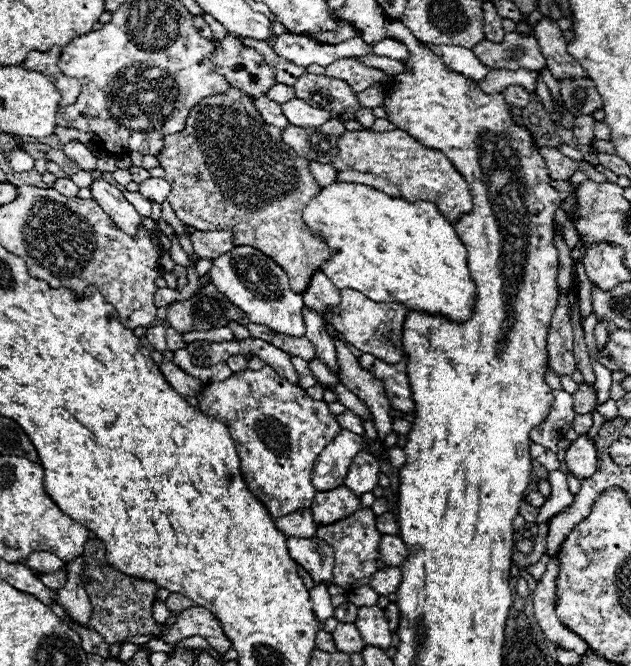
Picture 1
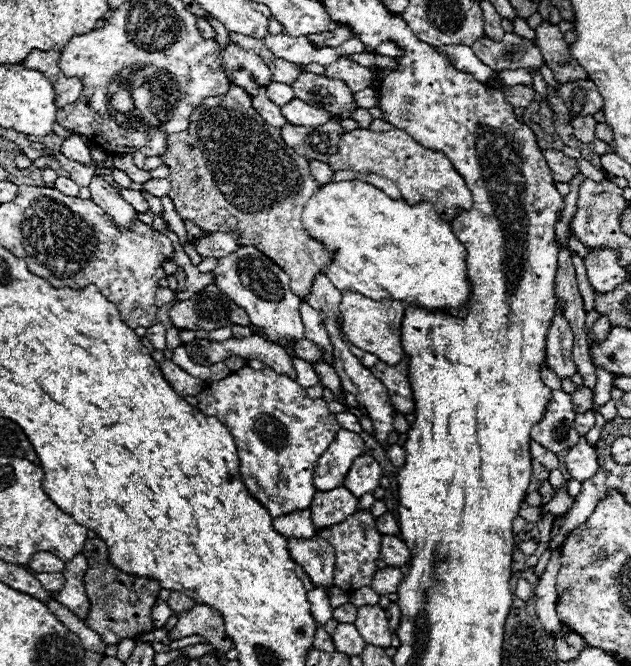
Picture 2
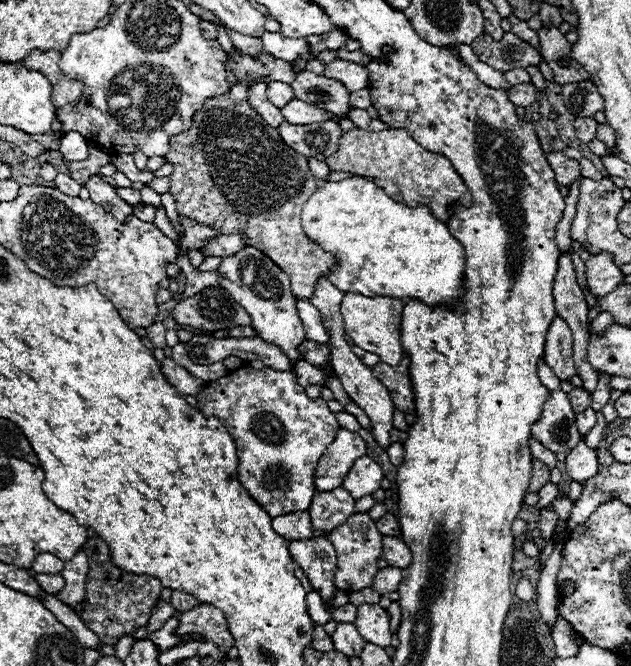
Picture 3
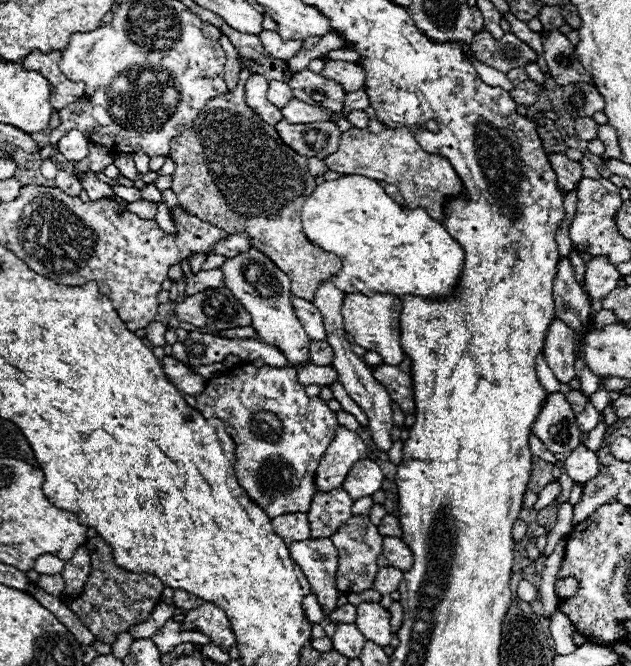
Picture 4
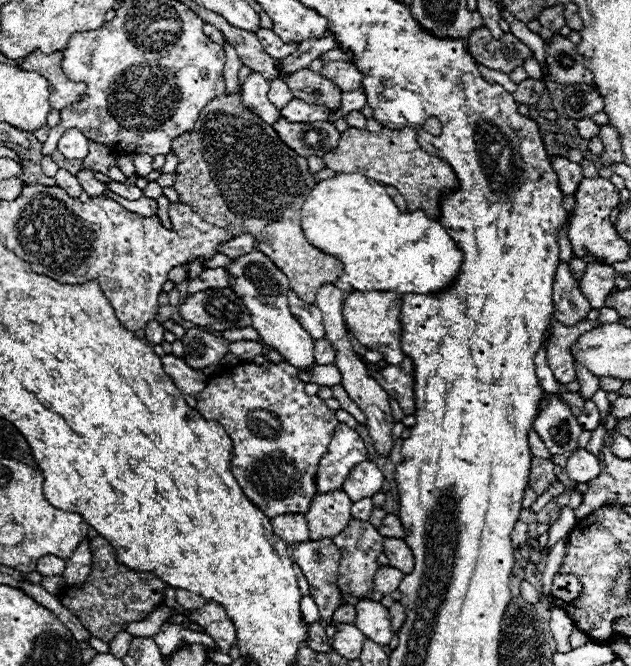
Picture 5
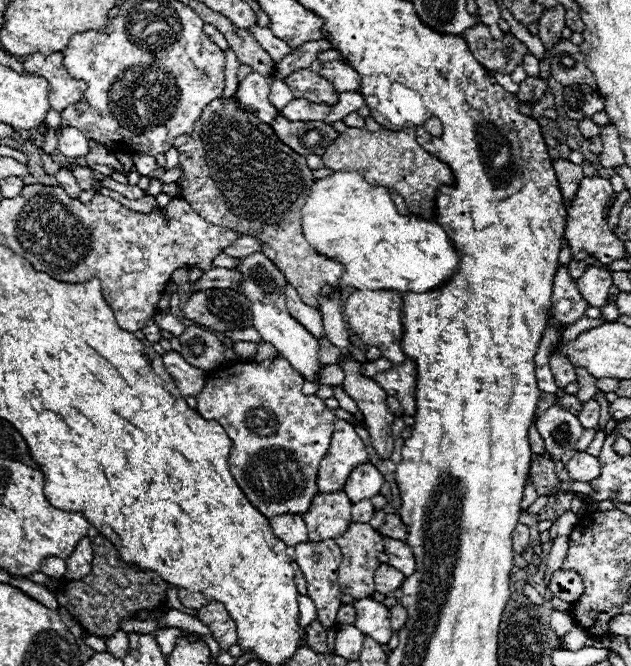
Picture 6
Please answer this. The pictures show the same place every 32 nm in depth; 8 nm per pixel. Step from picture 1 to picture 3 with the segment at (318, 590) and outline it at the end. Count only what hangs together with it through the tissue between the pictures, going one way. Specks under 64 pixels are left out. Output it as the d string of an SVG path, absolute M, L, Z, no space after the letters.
M310 592L308 594L308 604L310 604L310 616L312 616L314 622L322 624L322 622L330 620L330 612L326 612L326 606L322 604L318 592Z

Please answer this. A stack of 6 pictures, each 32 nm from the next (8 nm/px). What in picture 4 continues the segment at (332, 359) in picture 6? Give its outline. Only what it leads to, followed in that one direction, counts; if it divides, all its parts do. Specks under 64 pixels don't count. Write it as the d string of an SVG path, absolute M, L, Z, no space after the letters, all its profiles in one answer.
M318 340L318 342L310 344L310 360L312 360L312 364L328 366L328 364L332 364L332 358L334 358L334 352L332 352L332 348L330 348L330 344L326 340Z

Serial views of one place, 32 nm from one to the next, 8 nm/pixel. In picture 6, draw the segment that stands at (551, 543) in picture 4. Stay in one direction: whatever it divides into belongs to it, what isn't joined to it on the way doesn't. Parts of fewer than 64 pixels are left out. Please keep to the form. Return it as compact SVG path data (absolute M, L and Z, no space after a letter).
M566 512L566 514L562 514L560 518L558 518L558 522L550 528L550 538L554 540L556 536L562 536L562 534L570 534L572 532L572 528L574 528L574 524L578 522L578 516L574 514L574 512Z

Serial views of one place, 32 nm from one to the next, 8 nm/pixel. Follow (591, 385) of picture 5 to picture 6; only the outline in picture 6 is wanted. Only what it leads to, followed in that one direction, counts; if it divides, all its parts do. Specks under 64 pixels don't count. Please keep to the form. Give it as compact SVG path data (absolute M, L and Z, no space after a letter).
M576 368L576 372L578 372L578 386L580 386L580 390L576 392L576 396L578 396L578 400L582 400L582 404L584 404L584 402L592 400L594 394L598 392L598 388L596 388L596 378L590 376L584 368Z

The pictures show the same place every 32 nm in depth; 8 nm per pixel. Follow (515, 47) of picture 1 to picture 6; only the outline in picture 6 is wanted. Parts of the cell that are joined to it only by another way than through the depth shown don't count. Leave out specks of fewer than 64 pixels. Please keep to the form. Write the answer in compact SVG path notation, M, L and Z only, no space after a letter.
M476 24L474 28L466 30L464 40L468 42L468 48L472 56L492 72L512 72L516 66L522 64L524 54L528 48L516 40L512 34L504 34L502 40L494 40L490 36L490 30L486 24Z

